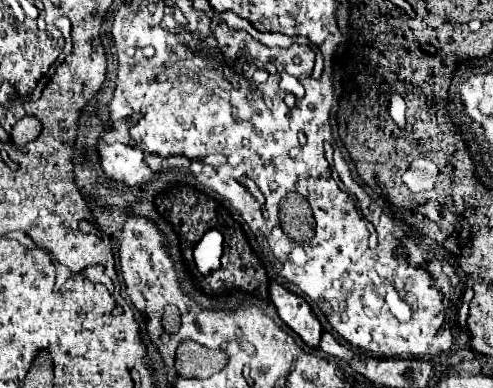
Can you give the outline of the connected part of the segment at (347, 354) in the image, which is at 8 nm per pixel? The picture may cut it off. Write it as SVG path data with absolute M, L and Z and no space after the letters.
M328 331L322 333L320 349L322 349L324 353L328 353L328 355L332 355L332 357L336 357L336 359L344 359L344 361L352 361L352 357L354 357L354 353L352 353L348 347L344 347L344 345L342 345L332 333L328 333Z

